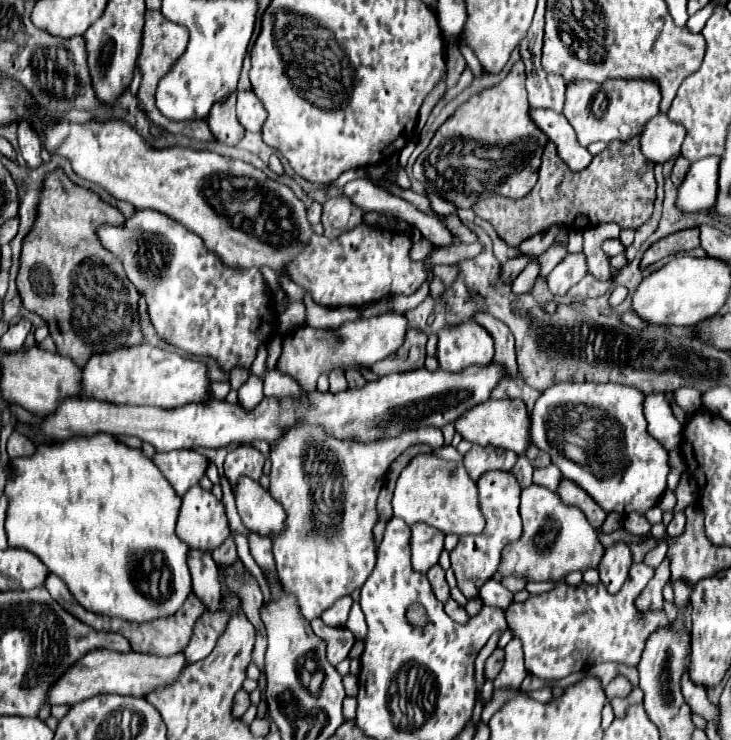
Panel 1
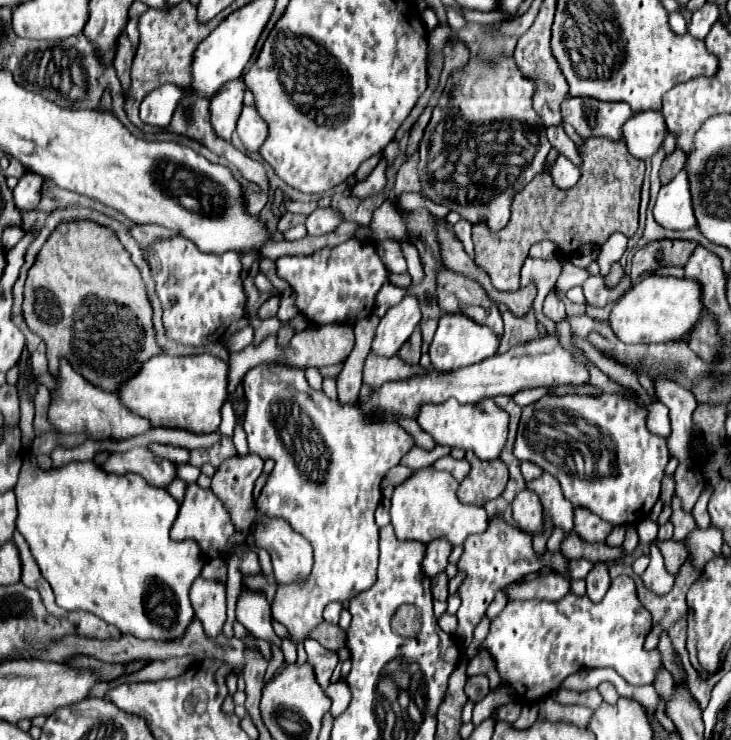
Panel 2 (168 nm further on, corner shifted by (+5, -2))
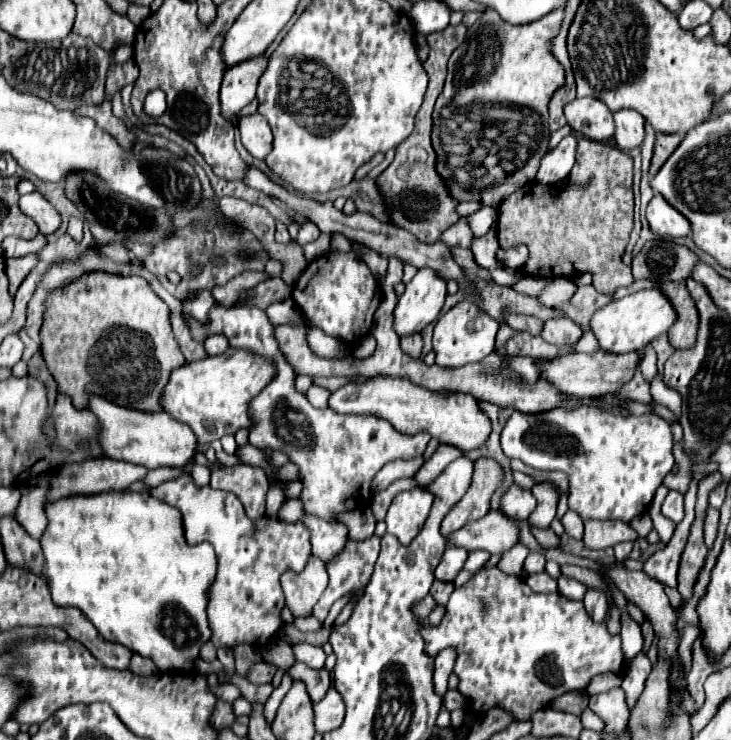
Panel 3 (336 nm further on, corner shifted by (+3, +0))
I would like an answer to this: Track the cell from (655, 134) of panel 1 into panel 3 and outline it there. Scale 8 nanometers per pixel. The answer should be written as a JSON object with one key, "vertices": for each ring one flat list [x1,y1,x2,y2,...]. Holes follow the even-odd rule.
{"vertices":[[618,110,614,112,614,122,616,122,614,140,618,148,632,150,644,142,646,120,642,118,642,114,638,114,636,110]]}

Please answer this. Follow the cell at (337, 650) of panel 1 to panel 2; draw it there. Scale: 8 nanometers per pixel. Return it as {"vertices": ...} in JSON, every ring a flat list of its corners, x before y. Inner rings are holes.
{"vertices":[[310,638,304,640,304,648,306,648,306,654,308,654,308,664,314,668,318,684,322,688,326,688,330,684,332,670,338,664,336,652,330,652,330,650,322,648,316,640,310,640]]}

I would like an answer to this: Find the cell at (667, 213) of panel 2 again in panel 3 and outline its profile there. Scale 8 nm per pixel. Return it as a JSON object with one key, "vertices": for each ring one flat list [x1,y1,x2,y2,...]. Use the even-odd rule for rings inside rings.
{"vertices":[[654,194,646,208,646,218,650,222,652,232,660,236,690,234,690,222,686,222,686,218,682,218,682,214,678,214,678,210,674,210,674,206,670,206,670,202,662,198,662,194]]}

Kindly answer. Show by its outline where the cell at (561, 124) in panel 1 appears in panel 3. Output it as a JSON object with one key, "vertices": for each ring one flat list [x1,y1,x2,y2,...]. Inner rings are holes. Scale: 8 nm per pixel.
{"vertices":[[570,134,562,138,560,144,542,158,536,180,542,184,556,184,558,180,566,178,574,166,574,152,576,152,576,138]]}

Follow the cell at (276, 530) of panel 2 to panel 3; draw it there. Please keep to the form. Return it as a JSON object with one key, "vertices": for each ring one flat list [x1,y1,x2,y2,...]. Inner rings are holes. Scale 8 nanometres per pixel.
{"vertices":[[310,554,302,574,290,574,290,570,282,574,286,606,292,610,292,616,308,618,320,594,324,592,326,584,328,584,328,574,324,562,316,554]]}

